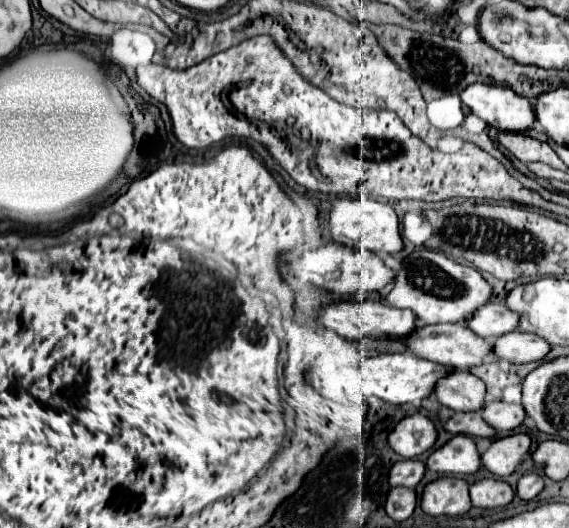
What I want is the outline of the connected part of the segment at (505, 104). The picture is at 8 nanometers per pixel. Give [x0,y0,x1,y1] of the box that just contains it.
[461,82,535,132]

